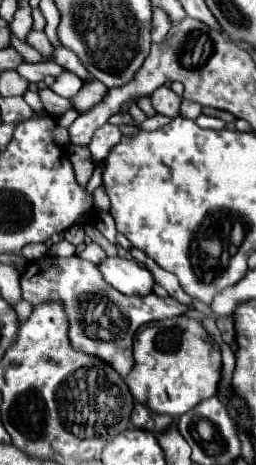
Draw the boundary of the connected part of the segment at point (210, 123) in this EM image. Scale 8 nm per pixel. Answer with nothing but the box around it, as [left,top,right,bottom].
[195,115,225,129]

